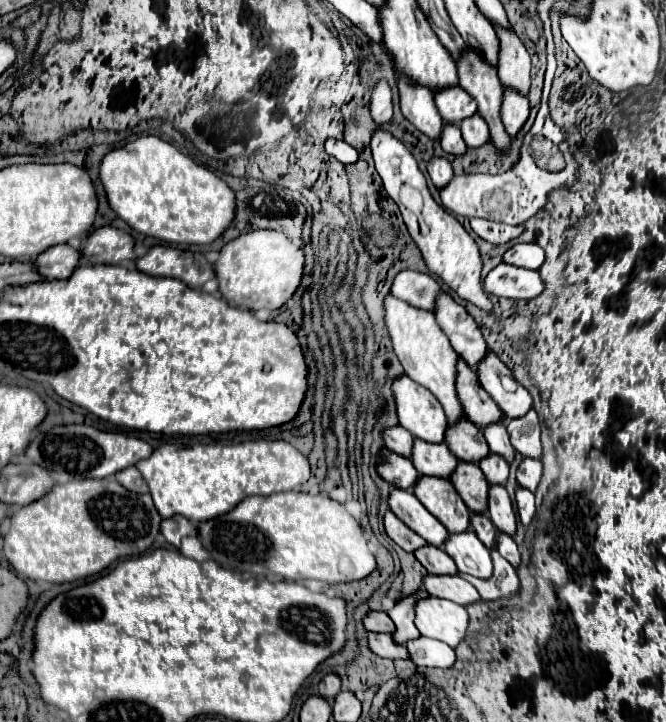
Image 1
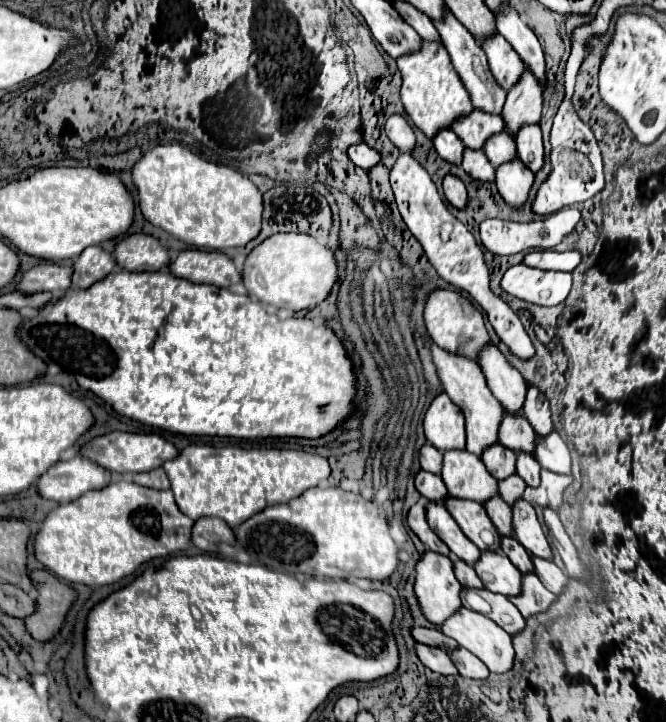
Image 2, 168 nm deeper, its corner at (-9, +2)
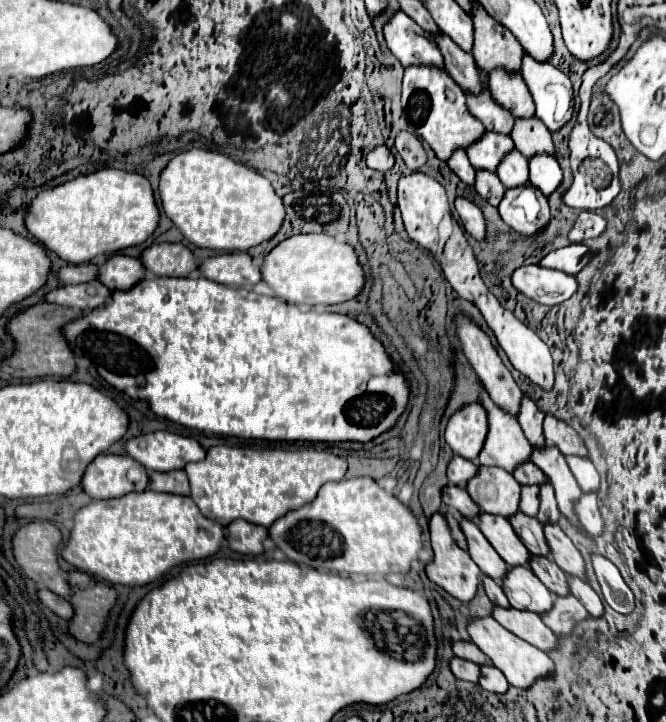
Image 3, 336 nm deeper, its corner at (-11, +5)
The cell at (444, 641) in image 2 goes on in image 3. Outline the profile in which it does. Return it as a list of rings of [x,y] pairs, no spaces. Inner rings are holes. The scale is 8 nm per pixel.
[[[452,641],[452,651],[456,657],[462,657],[462,659],[468,659],[476,665],[484,665],[484,663],[490,663],[490,659],[470,641]]]

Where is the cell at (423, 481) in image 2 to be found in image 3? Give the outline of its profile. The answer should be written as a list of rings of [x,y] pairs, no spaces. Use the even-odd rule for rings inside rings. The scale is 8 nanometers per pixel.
[[[446,485],[442,489],[442,503],[446,507],[456,509],[458,513],[462,513],[468,519],[474,519],[480,513],[480,509],[476,507],[476,503],[472,503],[472,499],[468,497],[468,493],[464,489],[456,487],[456,485]]]

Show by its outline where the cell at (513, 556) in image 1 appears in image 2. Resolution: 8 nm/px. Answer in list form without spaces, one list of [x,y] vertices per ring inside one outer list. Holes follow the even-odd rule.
[[[532,556],[532,562],[536,564],[536,574],[538,578],[542,580],[542,584],[552,590],[554,594],[562,594],[568,586],[568,576],[550,560],[542,560],[542,558],[534,558]]]

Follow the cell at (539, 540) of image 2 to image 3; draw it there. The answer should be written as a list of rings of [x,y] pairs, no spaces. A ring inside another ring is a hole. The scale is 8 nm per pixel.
[[[544,523],[542,529],[544,529],[544,537],[546,537],[546,545],[550,549],[552,561],[564,573],[584,577],[584,559],[582,559],[580,551],[572,545],[572,541],[562,533],[562,529],[556,523]]]

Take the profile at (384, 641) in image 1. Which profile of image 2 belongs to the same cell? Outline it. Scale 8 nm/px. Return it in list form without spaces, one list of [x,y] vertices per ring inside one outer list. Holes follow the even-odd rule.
[[[416,644],[416,652],[418,652],[418,658],[422,660],[422,664],[426,668],[430,668],[438,674],[444,674],[444,676],[456,676],[458,674],[458,668],[454,666],[454,662],[446,650]]]

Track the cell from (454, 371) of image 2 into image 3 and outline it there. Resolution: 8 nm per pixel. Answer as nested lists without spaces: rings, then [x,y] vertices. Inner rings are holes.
[[[480,389],[478,403],[486,409],[488,415],[488,435],[478,455],[478,463],[512,471],[516,469],[516,465],[528,461],[532,445],[524,437],[518,419],[494,405],[486,389]]]

